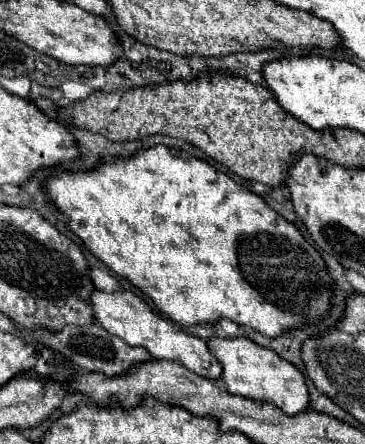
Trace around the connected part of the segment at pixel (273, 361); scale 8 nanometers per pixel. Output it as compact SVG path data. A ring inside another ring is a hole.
M209 338L207 346L209 346L209 352L223 366L219 382L225 384L225 388L231 396L241 396L241 398L255 400L261 404L269 402L269 404L277 406L279 410L283 410L287 416L293 416L307 408L309 394L307 394L303 374L293 364L289 364L287 360L277 356L273 350L259 346L249 338L231 338L231 340Z

